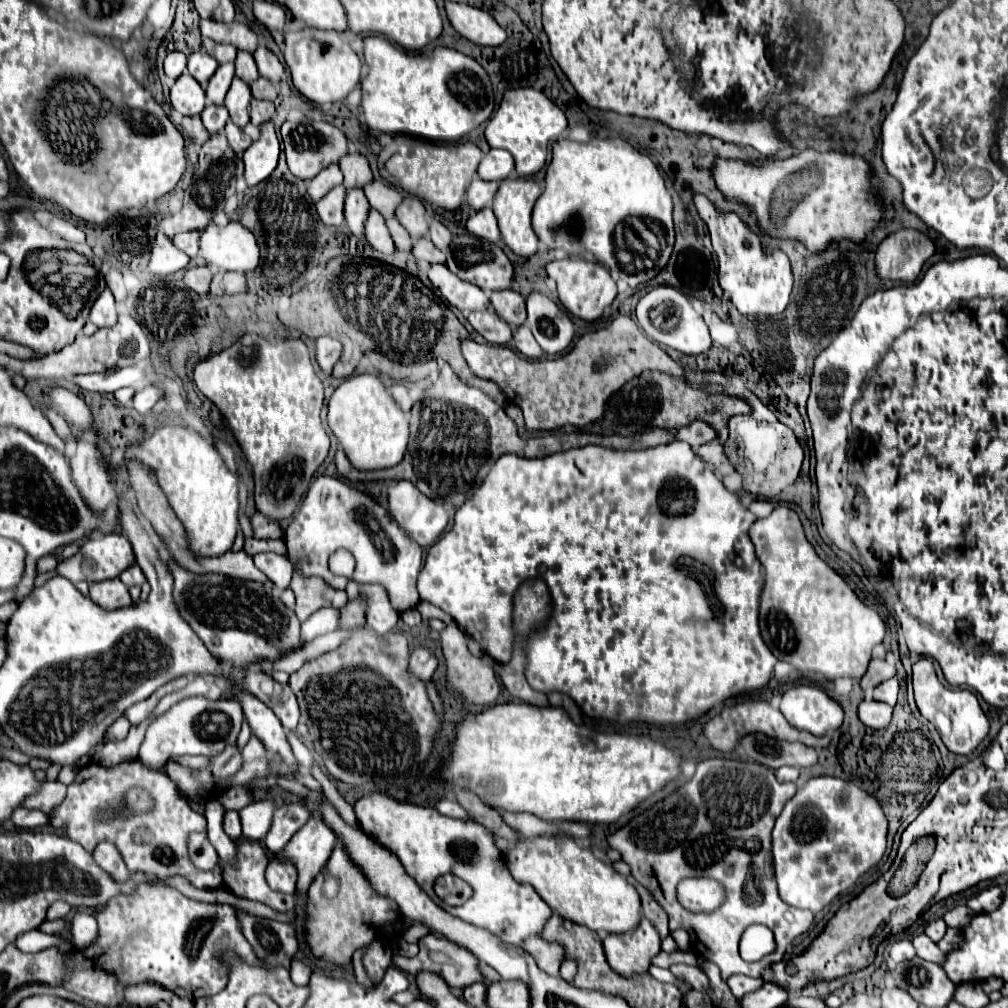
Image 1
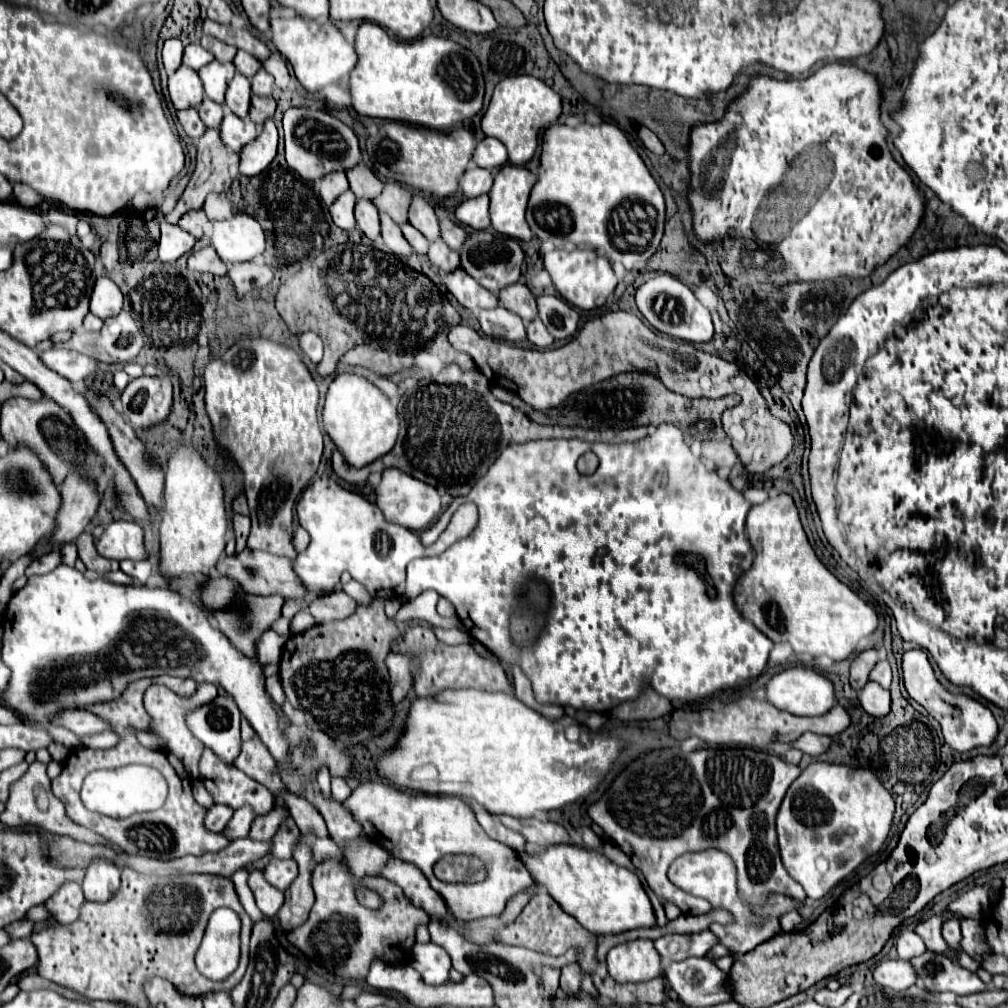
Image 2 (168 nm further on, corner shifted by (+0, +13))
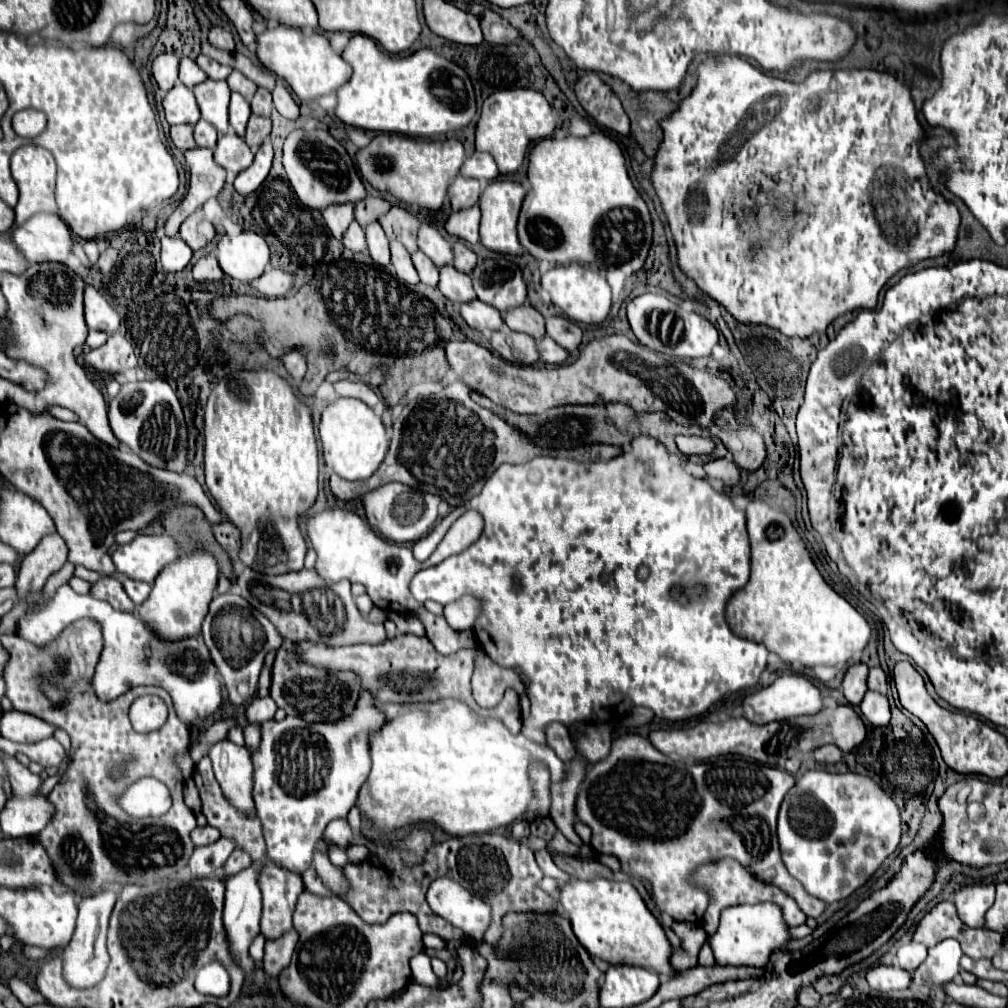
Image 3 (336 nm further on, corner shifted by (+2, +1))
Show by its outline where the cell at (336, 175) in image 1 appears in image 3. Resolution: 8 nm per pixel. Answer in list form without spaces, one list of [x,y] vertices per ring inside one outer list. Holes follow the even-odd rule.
[[[352,203],[332,205],[322,211],[322,217],[324,217],[328,229],[332,231],[332,235],[336,239],[342,239],[342,235],[346,233],[346,227],[354,221],[354,205]]]

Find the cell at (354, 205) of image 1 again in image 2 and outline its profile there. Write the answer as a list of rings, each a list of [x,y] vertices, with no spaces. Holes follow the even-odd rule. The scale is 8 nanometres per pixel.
[[[358,199],[356,207],[354,207],[354,215],[356,215],[358,229],[368,239],[374,241],[380,235],[380,221],[378,221],[378,211],[376,211],[374,203],[370,199]]]

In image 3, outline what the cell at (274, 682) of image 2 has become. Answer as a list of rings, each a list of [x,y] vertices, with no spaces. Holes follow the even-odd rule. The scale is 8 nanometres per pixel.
[[[270,697],[264,699],[252,699],[252,703],[246,709],[246,721],[248,723],[264,723],[270,721],[276,713],[276,703]]]

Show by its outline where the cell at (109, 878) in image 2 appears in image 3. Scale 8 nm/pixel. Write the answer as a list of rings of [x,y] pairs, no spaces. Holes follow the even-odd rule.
[[[110,889],[98,893],[90,899],[80,901],[74,937],[72,937],[70,945],[62,951],[62,961],[64,961],[62,973],[66,977],[66,983],[70,983],[70,987],[86,989],[86,987],[94,987],[94,983],[104,979],[106,967],[110,963],[110,955],[106,951],[106,931],[108,931],[108,919],[110,919],[114,903],[116,903],[116,893]]]

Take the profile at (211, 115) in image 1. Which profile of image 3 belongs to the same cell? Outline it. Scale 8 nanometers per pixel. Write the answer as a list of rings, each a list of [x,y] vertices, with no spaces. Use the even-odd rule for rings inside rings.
[[[200,119],[196,125],[194,125],[194,141],[198,147],[208,147],[208,149],[214,149],[216,147],[216,129],[206,123],[204,119]]]

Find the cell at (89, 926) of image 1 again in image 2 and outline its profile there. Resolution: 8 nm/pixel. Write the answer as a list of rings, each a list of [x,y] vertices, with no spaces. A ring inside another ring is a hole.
[[[78,883],[62,885],[48,901],[46,907],[58,923],[74,923],[80,917],[80,907],[84,903],[84,895]]]

